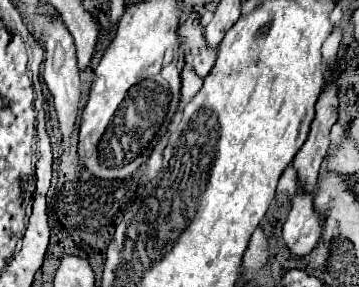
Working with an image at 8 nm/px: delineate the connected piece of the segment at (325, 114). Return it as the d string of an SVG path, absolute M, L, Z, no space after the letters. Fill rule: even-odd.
M335 79L329 81L329 89L319 95L315 105L317 113L311 123L311 131L303 147L297 151L293 167L297 171L297 189L313 189L317 183L321 161L329 149L329 129L335 123L335 107L337 107L337 85Z

